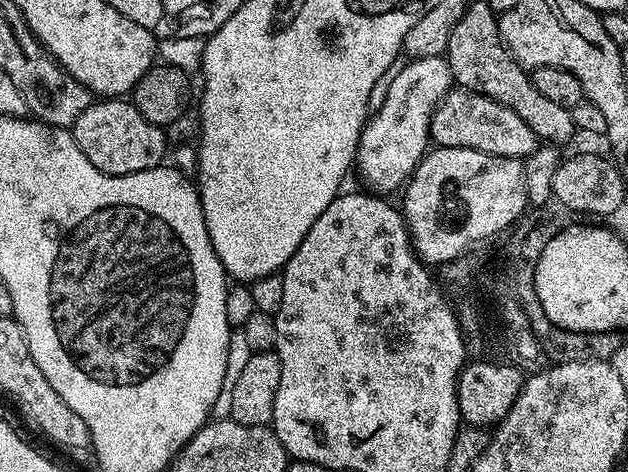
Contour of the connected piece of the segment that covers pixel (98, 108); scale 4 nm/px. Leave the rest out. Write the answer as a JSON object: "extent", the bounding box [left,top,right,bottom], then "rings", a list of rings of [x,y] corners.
{"extent":[70,99,170,177],"rings":[[[128,99],[93,100],[70,126],[70,132],[78,147],[82,147],[82,155],[86,155],[98,171],[112,177],[157,168],[170,149],[163,128],[150,124]]]}

